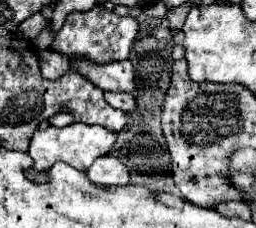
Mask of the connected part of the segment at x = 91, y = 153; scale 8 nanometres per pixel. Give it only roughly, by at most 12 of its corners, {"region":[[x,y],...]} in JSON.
{"region":[[49,126],[33,134],[35,170],[59,160],[85,172],[107,156],[115,134],[103,126]]}

